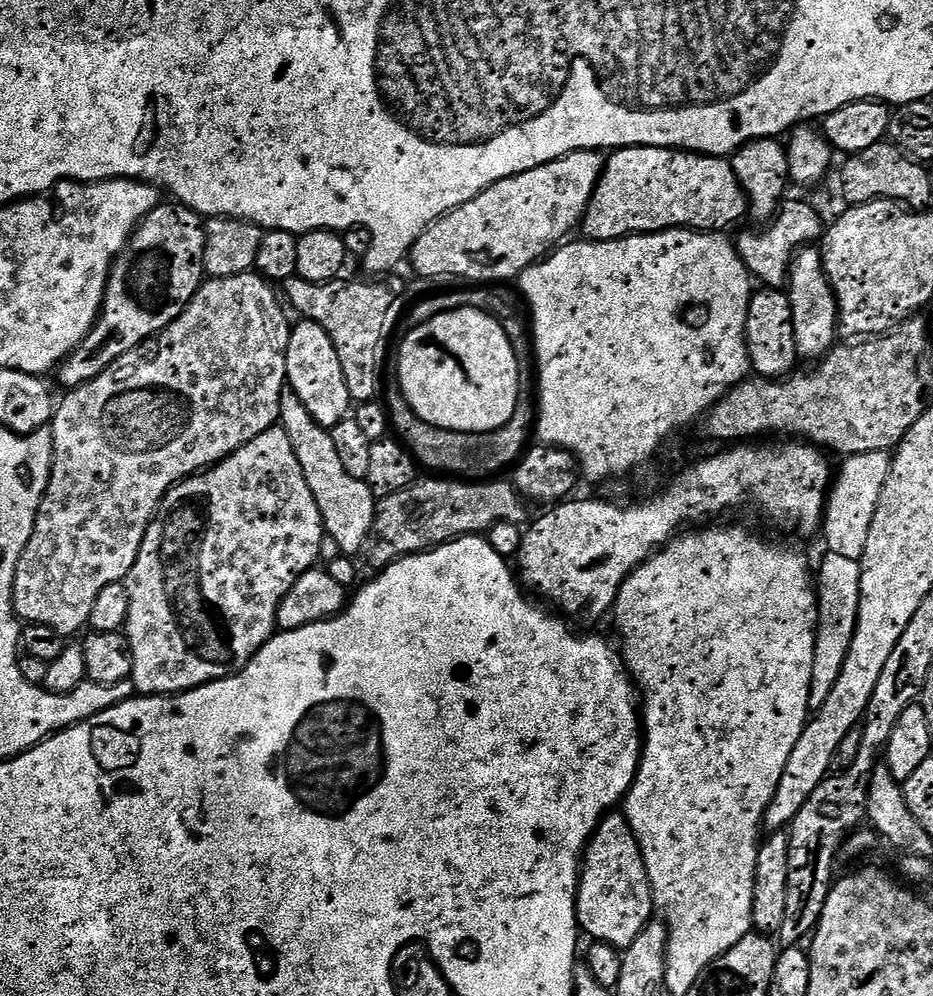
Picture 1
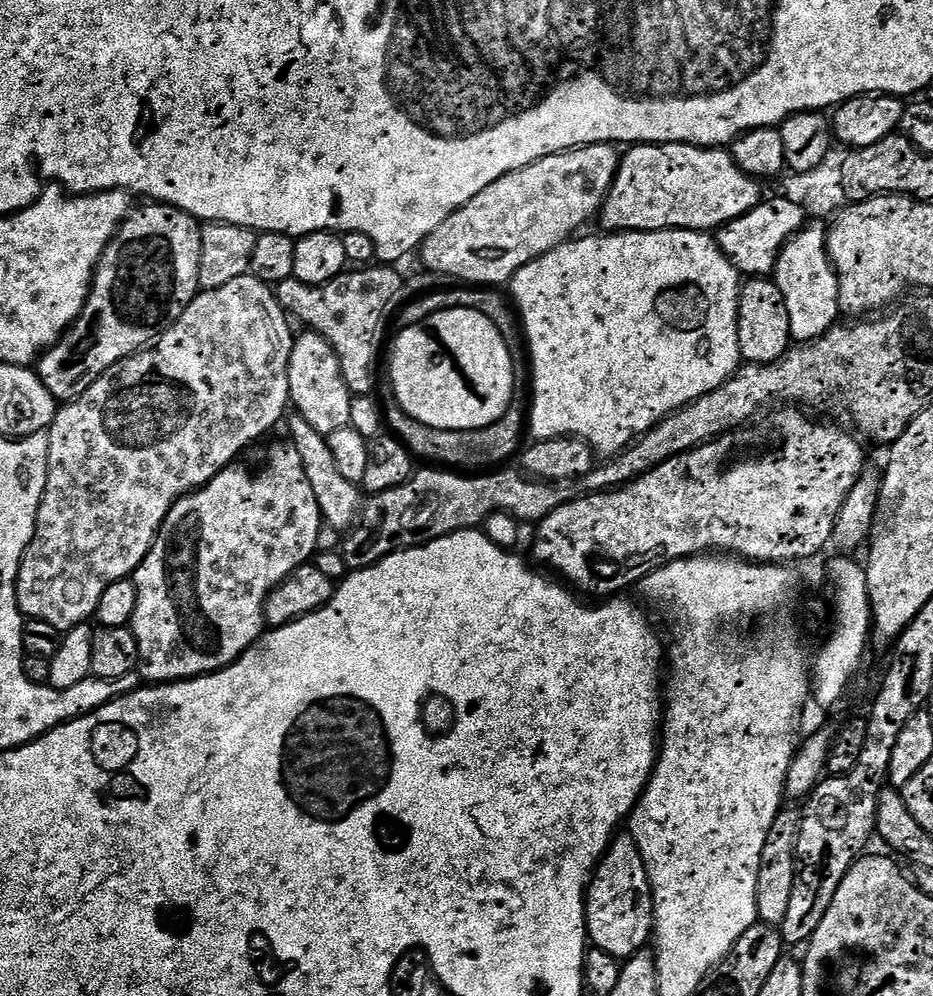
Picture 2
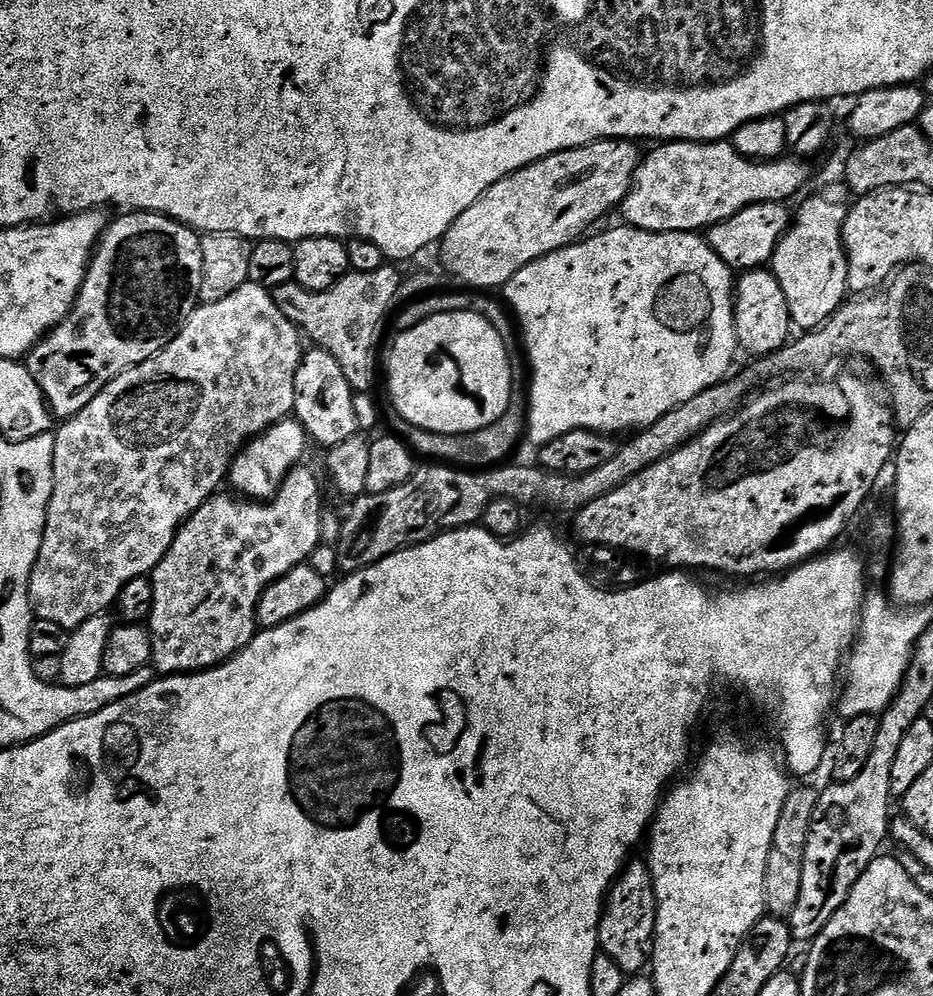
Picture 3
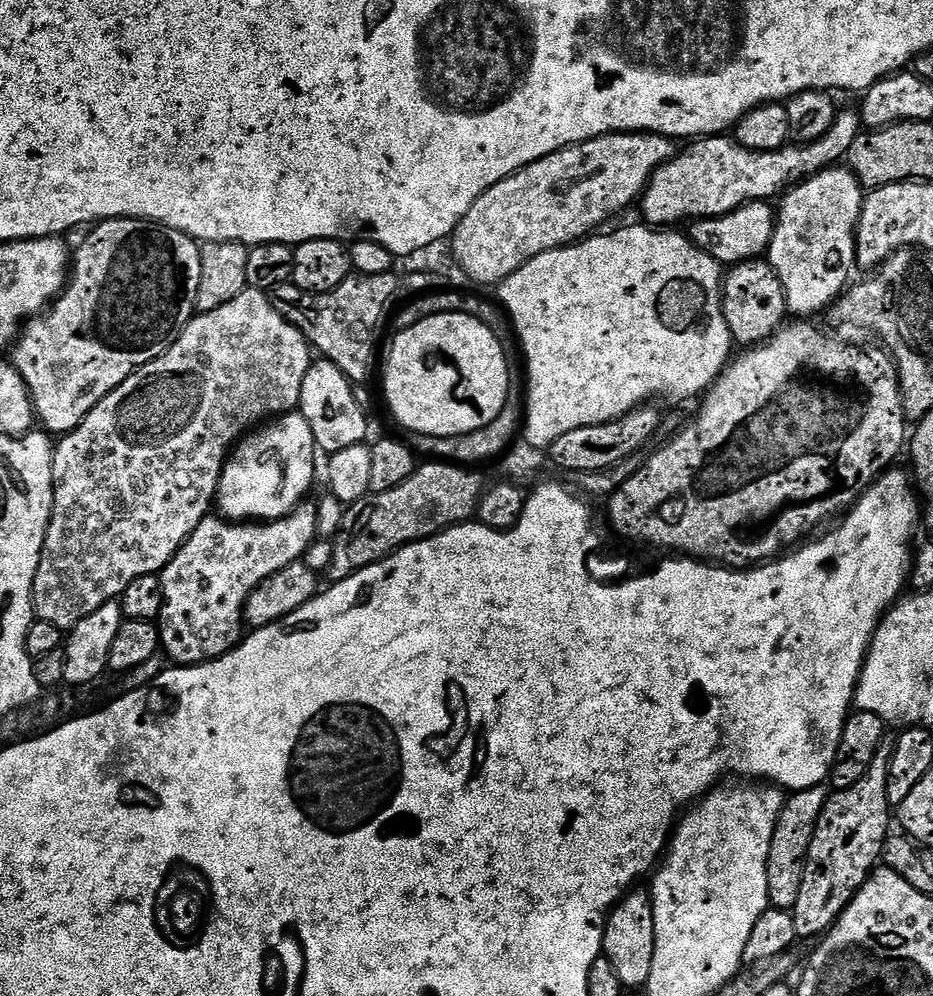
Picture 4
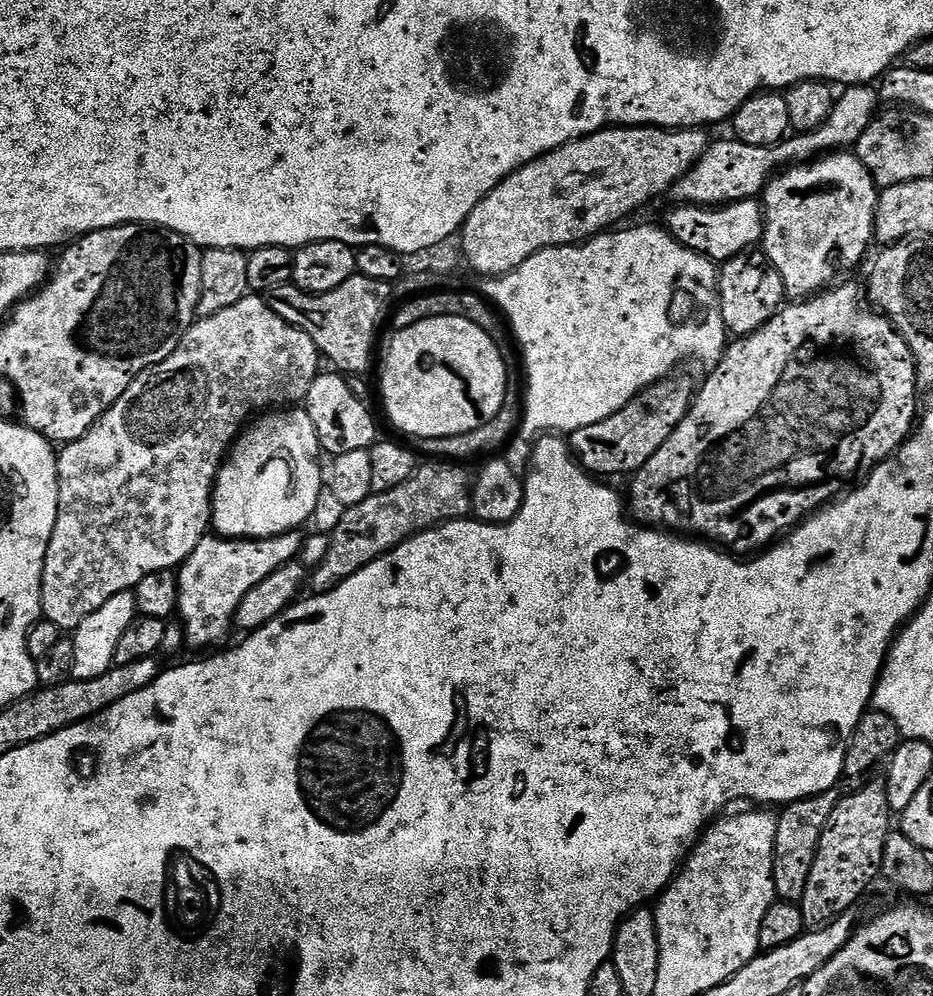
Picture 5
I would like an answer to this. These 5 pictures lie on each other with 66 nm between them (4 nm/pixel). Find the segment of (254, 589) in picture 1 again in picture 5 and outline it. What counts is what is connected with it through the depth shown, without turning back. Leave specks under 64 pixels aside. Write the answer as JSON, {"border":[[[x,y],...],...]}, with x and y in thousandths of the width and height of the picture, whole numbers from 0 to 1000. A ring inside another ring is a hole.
{"border":[[[317,532],[303,534],[300,538],[288,538],[286,542],[250,542],[235,536],[219,538],[217,544],[208,548],[206,555],[193,567],[189,579],[191,623],[197,630],[197,639],[202,642],[203,649],[223,651],[226,647],[242,642],[244,634],[250,634],[253,613],[259,600],[264,600],[264,596],[268,596],[268,592],[272,592],[272,588],[277,588],[281,580],[285,580],[304,566],[314,565],[322,557],[323,545],[323,535]]]}

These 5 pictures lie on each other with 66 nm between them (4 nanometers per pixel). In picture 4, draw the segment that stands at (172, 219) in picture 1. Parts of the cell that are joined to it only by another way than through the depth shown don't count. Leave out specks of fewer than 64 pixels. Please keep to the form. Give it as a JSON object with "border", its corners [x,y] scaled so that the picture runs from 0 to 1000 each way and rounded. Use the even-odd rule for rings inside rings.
{"border":[[[130,219],[128,221],[109,221],[98,230],[99,233],[86,245],[86,250],[80,250],[75,261],[75,276],[69,292],[56,302],[54,308],[44,313],[42,317],[35,317],[33,321],[25,326],[24,332],[12,350],[11,364],[21,373],[24,381],[30,389],[34,400],[38,421],[45,427],[46,433],[51,436],[72,436],[78,434],[85,426],[90,423],[92,416],[114,400],[139,376],[144,376],[152,367],[165,363],[174,354],[179,353],[182,346],[193,337],[193,333],[205,323],[207,317],[211,316],[210,300],[212,299],[212,283],[217,283],[217,255],[215,246],[200,237],[197,233],[186,231],[177,225],[167,225],[163,221],[144,221]]]}

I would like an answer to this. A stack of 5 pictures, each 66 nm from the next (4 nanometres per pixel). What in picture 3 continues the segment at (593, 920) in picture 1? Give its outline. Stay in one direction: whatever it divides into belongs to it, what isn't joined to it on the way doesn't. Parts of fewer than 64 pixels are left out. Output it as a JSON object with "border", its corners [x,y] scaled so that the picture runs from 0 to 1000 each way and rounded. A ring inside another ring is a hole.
{"border":[[[678,862],[661,880],[647,905],[647,916],[643,919],[643,956],[658,962],[670,978],[686,978],[696,971],[699,962],[699,947],[703,944],[703,895],[699,874],[689,862]]]}

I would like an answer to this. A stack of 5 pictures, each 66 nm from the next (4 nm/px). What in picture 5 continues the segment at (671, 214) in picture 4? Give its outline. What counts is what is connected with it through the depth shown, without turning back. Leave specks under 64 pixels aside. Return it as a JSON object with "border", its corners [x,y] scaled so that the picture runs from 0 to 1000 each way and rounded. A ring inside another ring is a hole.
{"border":[[[931,85],[909,86],[901,92],[905,93],[895,97],[885,122],[881,122],[881,127],[871,133],[846,136],[830,147],[804,147],[788,139],[772,141],[768,145],[767,142],[760,144],[752,159],[720,186],[718,197],[725,200],[726,206],[775,207],[789,201],[804,201],[814,198],[822,189],[823,182],[837,171],[865,165],[884,155],[912,150],[938,119],[941,94]]]}

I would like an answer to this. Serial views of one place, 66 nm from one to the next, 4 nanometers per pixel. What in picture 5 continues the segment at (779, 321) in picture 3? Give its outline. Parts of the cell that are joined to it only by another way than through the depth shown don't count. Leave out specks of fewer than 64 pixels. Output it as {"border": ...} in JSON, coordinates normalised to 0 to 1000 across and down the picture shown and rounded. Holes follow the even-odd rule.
{"border":[[[815,251],[775,262],[770,269],[770,292],[776,328],[789,339],[802,337],[821,327],[821,323],[832,317],[842,301],[840,284],[834,271],[830,271]]]}

